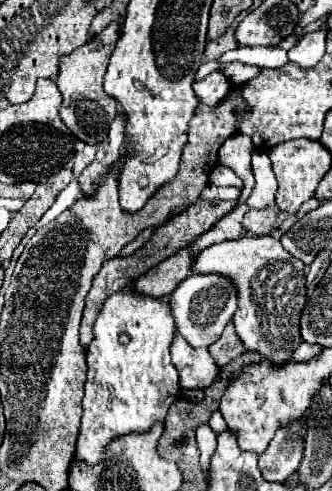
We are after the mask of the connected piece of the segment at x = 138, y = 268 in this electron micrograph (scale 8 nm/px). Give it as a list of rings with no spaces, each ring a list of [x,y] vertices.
[[[199,200],[199,202],[191,204],[187,210],[183,210],[181,214],[175,214],[167,224],[155,228],[153,230],[153,236],[139,250],[135,250],[131,256],[125,256],[125,258],[115,256],[115,258],[107,260],[103,264],[103,268],[99,270],[99,274],[95,276],[93,286],[91,286],[89,294],[87,294],[87,306],[85,306],[83,320],[81,320],[81,340],[83,340],[83,346],[87,346],[91,342],[91,338],[93,338],[93,324],[95,324],[95,320],[97,320],[97,316],[99,316],[105,300],[111,294],[123,290],[133,278],[145,274],[151,266],[155,266],[163,258],[167,258],[169,254],[175,254],[181,248],[189,246],[195,238],[199,238],[201,234],[205,234],[211,226],[215,226],[217,220],[221,220],[225,214],[229,214],[235,206],[237,206],[237,200],[233,200],[233,202],[215,202],[215,204],[213,202],[207,202],[207,200]]]

